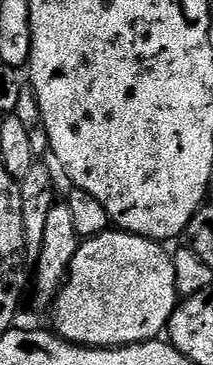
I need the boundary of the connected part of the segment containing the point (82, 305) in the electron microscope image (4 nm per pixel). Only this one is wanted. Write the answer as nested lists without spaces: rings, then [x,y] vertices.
[[[106,230],[82,239],[69,267],[69,276],[51,308],[56,335],[87,348],[122,348],[125,344],[158,339],[168,329],[169,319],[179,303],[173,258],[170,249],[165,248],[168,247],[164,243],[120,230]]]

